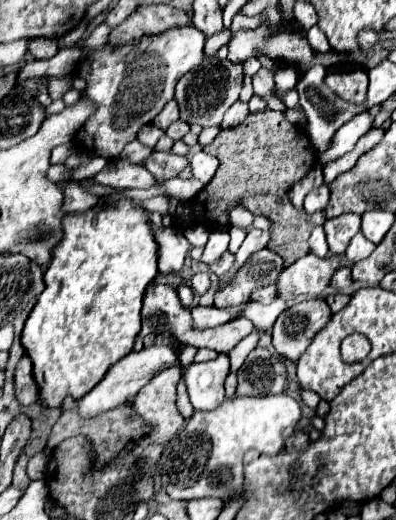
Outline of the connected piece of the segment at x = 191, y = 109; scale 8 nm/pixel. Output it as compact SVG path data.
M204 57L194 71L188 71L176 87L176 101L180 107L180 119L186 123L198 123L202 127L212 127L220 125L224 113L232 103L238 101L240 89L242 89L242 65L232 63L228 59L218 59L218 57Z

